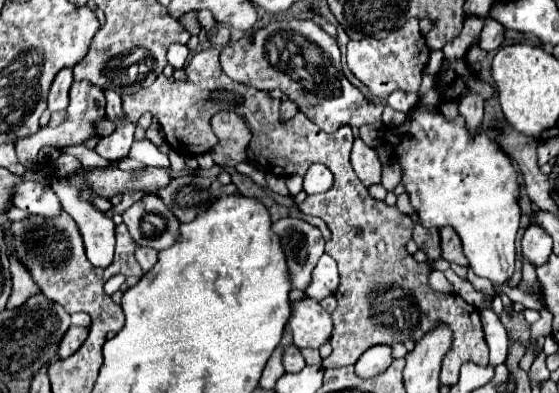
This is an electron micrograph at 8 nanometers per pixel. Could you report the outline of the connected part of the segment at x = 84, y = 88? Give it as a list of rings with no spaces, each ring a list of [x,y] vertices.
[[[75,81],[75,83],[71,85],[69,99],[71,99],[69,109],[67,109],[69,119],[67,119],[63,125],[59,125],[59,127],[55,127],[55,129],[51,129],[51,127],[41,129],[41,131],[35,133],[33,137],[23,139],[23,145],[21,145],[21,139],[17,141],[17,157],[19,157],[19,161],[21,161],[25,167],[29,167],[31,163],[35,163],[35,157],[37,157],[37,153],[39,153],[41,147],[79,145],[79,143],[85,143],[89,137],[95,135],[95,131],[93,131],[93,121],[105,117],[105,95],[103,95],[103,89],[91,85],[89,81]]]

